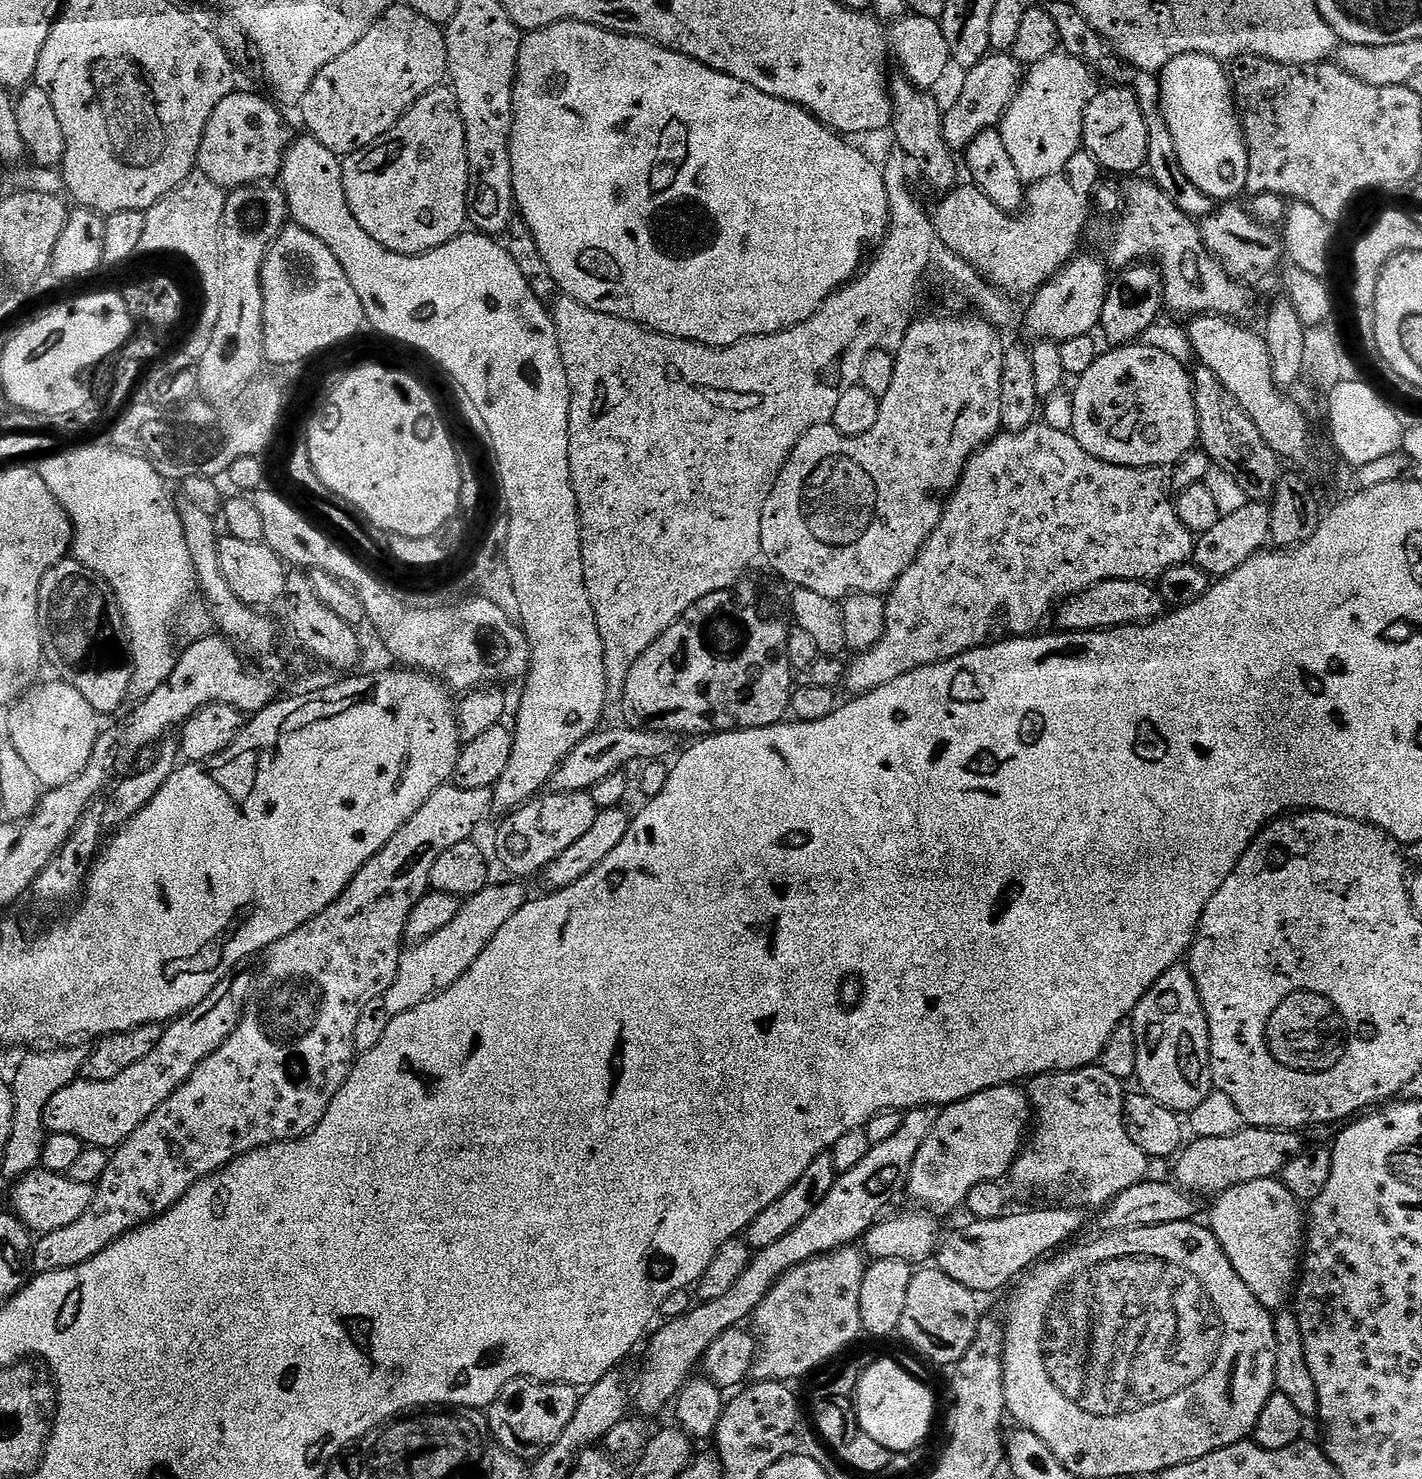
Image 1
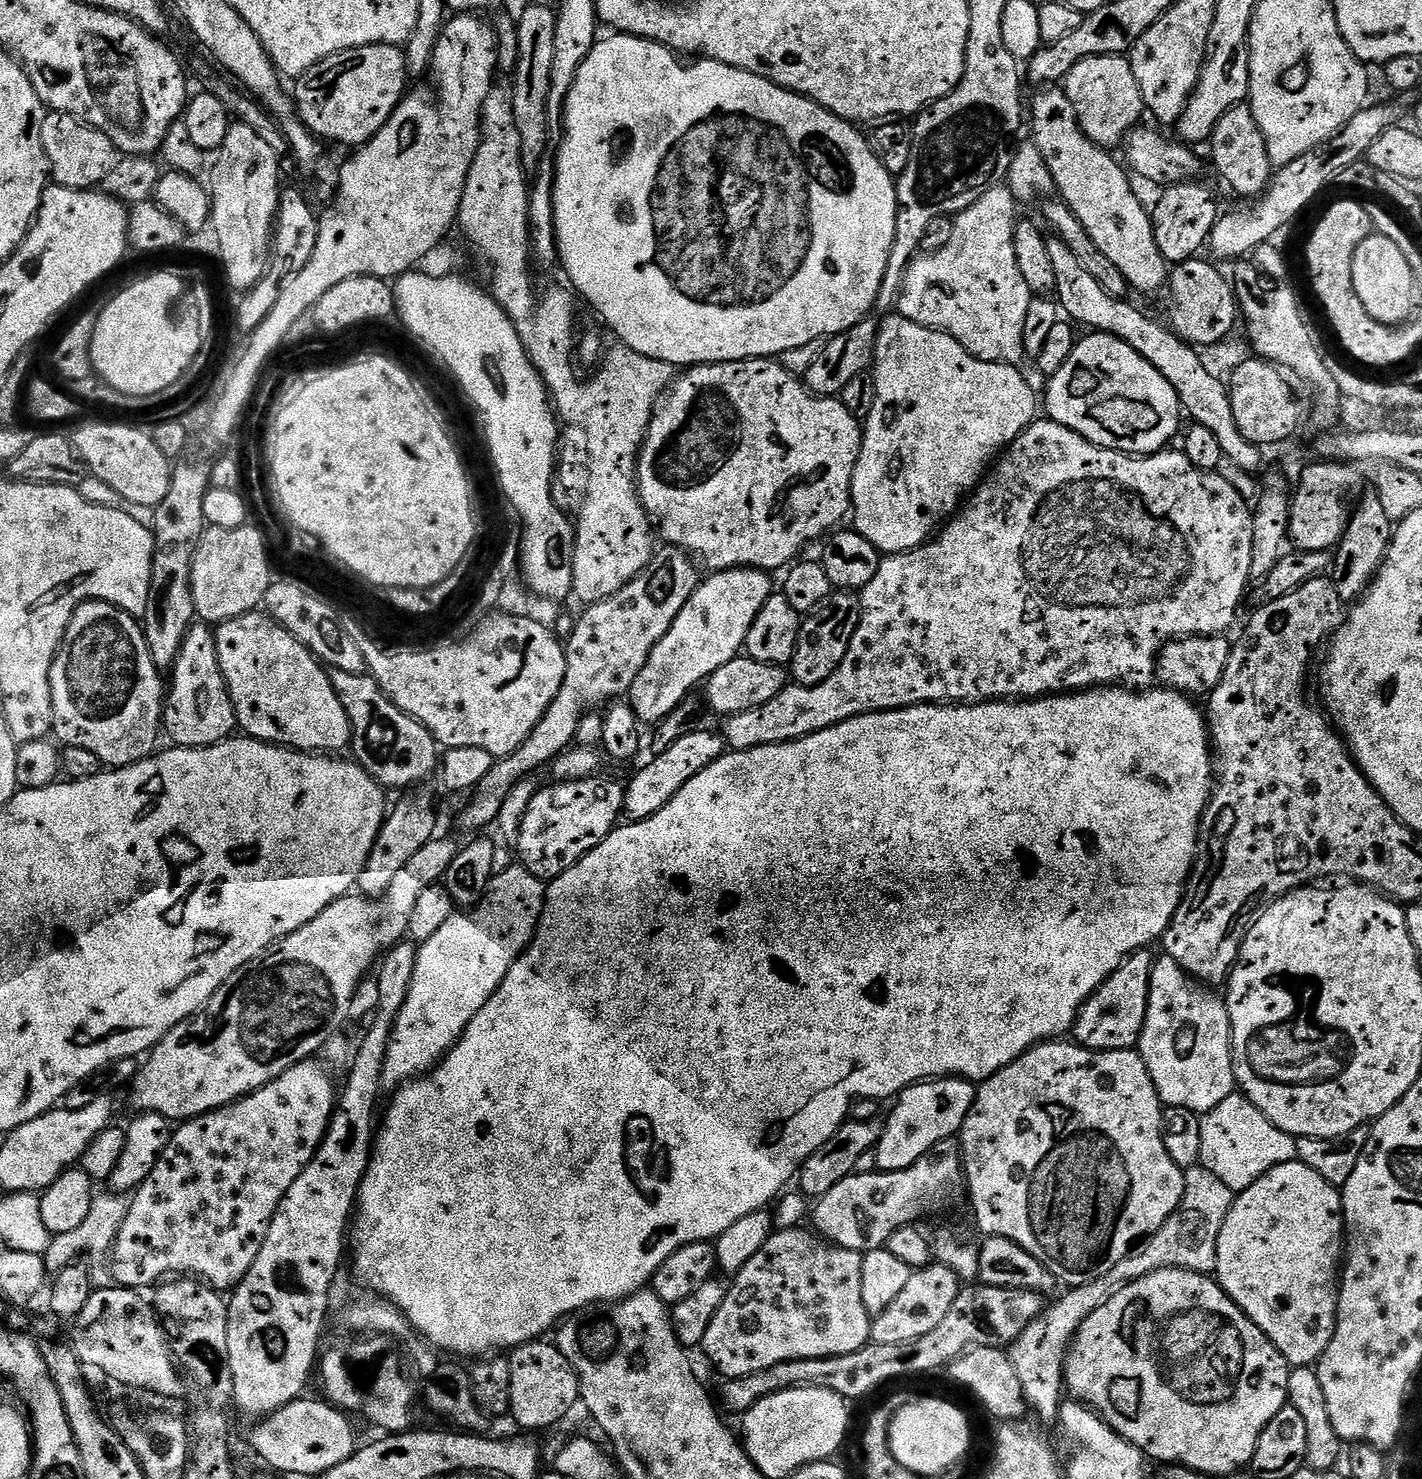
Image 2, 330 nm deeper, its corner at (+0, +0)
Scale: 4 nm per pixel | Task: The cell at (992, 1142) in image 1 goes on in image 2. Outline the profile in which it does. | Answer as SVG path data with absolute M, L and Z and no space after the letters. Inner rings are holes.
M950 1139L946 1142L938 1142L938 1146L934 1146L926 1154L922 1154L922 1158L918 1158L918 1162L914 1162L914 1166L910 1166L906 1170L871 1171L865 1176L853 1174L846 1177L842 1182L838 1182L838 1186L834 1186L834 1190L830 1190L830 1194L819 1197L814 1204L815 1231L825 1240L830 1240L846 1250L854 1250L861 1254L885 1247L890 1234L894 1234L894 1230L920 1222L916 1220L922 1219L927 1214L928 1208L946 1207L955 1198L956 1191L959 1188L961 1191L964 1180L964 1161L960 1154L959 1143L955 1139Z

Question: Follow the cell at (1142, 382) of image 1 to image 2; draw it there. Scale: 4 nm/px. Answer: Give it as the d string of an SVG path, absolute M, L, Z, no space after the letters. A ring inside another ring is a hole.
M1092 332L1085 336L1088 336L1085 340L1084 337L1077 339L1070 358L1066 358L1064 365L1047 381L1048 393L1042 396L1043 407L1044 404L1048 407L1048 412L1046 412L1047 419L1058 422L1062 426L1066 426L1070 430L1082 434L1082 438L1086 438L1091 444L1097 444L1103 448L1112 448L1116 452L1127 452L1133 456L1150 456L1153 452L1161 451L1167 445L1164 443L1176 431L1178 431L1177 433L1181 431L1180 416L1182 420L1182 409L1174 386L1170 386L1170 382L1166 382L1166 378L1162 378L1162 374L1158 370L1154 370L1154 366L1150 366L1150 362L1146 362L1146 358L1142 358L1142 354L1138 354L1133 348L1126 346L1126 342L1122 342L1113 336L1108 336L1105 332Z

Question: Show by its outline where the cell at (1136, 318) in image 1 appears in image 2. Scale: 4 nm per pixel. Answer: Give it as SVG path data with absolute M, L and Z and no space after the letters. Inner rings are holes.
M1196 183L1174 184L1170 188L1163 189L1159 193L1161 196L1156 209L1153 207L1150 212L1158 250L1162 250L1164 259L1172 266L1181 264L1183 260L1193 259L1199 253L1196 251L1207 245L1208 236L1218 219L1211 190Z

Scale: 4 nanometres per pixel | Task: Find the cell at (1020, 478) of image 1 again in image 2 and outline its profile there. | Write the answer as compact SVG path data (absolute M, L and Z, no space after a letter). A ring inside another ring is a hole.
M1047 418L1033 420L1026 431L1000 453L995 463L989 467L984 479L976 485L974 491L967 497L963 507L935 533L934 538L928 539L924 544L919 544L918 547L909 552L893 552L881 559L878 574L874 574L874 578L870 578L870 582L859 593L860 621L858 622L858 630L854 630L854 638L850 638L850 650L846 650L846 658L842 658L842 666L838 666L838 670L834 670L834 674L830 674L830 678L826 678L826 682L815 684L809 688L804 684L789 683L776 698L770 699L770 702L766 702L760 708L742 710L742 714L727 717L723 721L724 728L722 727L725 745L729 749L741 752L758 746L781 744L782 742L790 742L803 736L809 736L818 730L826 730L838 722L850 719L851 716L861 716L867 712L889 712L895 708L912 708L916 704L982 704L989 700L1014 701L1021 698L1043 698L1063 692L1071 694L1077 690L1097 686L1123 686L1133 690L1147 689L1156 676L1156 658L1160 655L1161 646L1167 644L1170 640L1178 640L1181 636L1219 636L1227 633L1229 631L1227 628L1236 620L1236 611L1239 610L1244 596L1246 600L1246 589L1252 580L1250 553L1252 553L1254 547L1254 526L1252 525L1253 509L1250 507L1249 501L1230 482L1226 482L1225 478L1220 477L1217 471L1204 472L1201 468L1192 465L1190 458L1186 458L1183 451L1168 451L1153 452L1150 456L1133 456L1127 452L1116 452L1112 448L1103 448L1097 444L1091 444L1089 440L1082 438L1082 434L1078 434L1053 420Z

